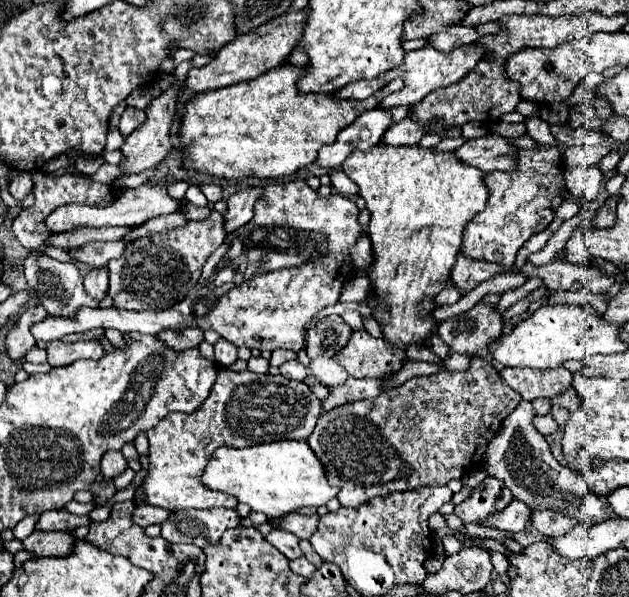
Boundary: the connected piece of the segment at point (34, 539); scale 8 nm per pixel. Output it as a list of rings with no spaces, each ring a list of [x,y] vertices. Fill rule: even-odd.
[[[33,532],[23,540],[23,546],[33,556],[67,556],[71,552],[71,532]]]

